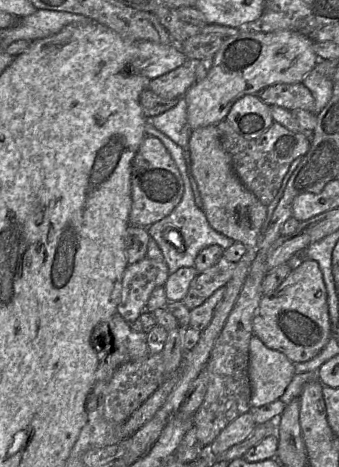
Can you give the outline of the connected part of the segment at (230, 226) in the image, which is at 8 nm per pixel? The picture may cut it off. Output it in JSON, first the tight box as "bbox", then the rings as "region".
{"bbox":[188,125,267,249],"region":[[[208,125],[192,131],[188,149],[192,173],[202,199],[203,210],[211,227],[217,232],[243,243],[248,249],[258,248],[261,227],[267,206],[236,176],[229,154],[222,147],[217,125]]]}

